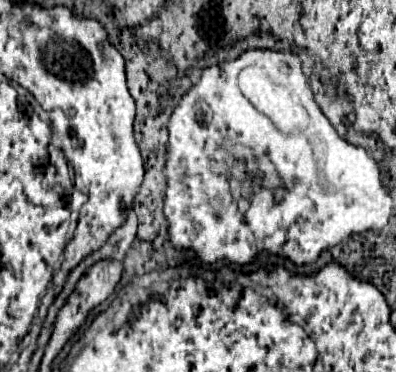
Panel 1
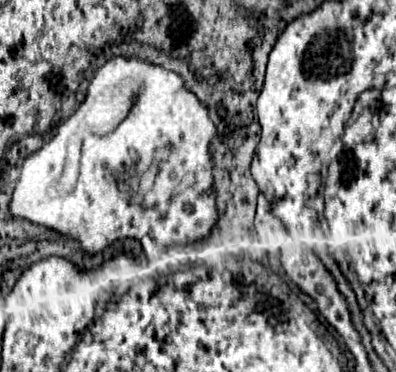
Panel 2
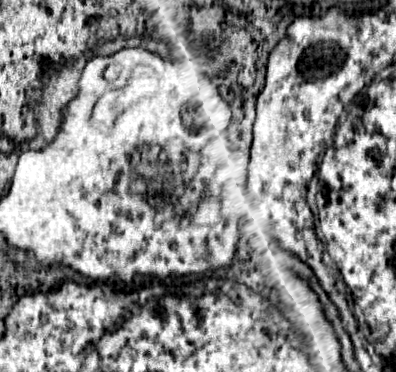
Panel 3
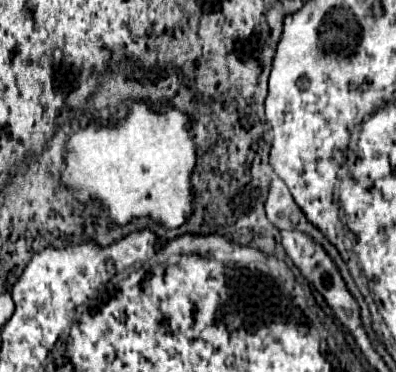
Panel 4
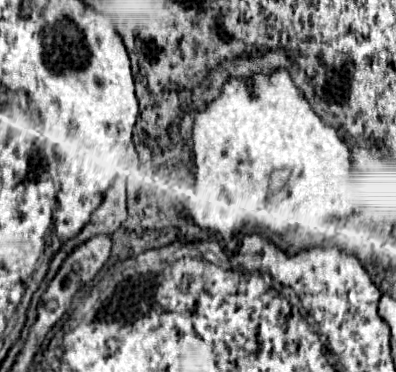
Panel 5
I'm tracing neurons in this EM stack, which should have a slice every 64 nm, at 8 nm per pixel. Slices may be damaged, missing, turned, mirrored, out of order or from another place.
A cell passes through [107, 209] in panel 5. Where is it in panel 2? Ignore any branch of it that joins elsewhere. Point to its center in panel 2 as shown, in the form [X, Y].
[267, 226]

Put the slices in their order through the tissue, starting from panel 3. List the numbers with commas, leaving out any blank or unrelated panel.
3, 1, 2, 5, 4

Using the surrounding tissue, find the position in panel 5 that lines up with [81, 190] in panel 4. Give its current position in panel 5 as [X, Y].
[320, 192]

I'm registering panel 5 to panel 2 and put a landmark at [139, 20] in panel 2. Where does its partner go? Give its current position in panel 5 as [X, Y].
[256, 21]

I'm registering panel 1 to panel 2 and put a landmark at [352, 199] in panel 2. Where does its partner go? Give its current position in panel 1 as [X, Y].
[37, 198]

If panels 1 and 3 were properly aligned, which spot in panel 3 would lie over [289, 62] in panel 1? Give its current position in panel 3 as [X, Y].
[108, 67]

